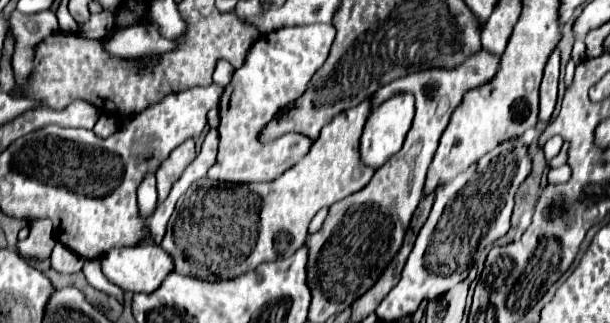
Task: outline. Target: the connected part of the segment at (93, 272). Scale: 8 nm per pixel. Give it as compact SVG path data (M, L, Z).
M100 259L86 260L83 273L90 285L109 295L115 296L121 304L124 304L124 291L107 280L101 271Z

